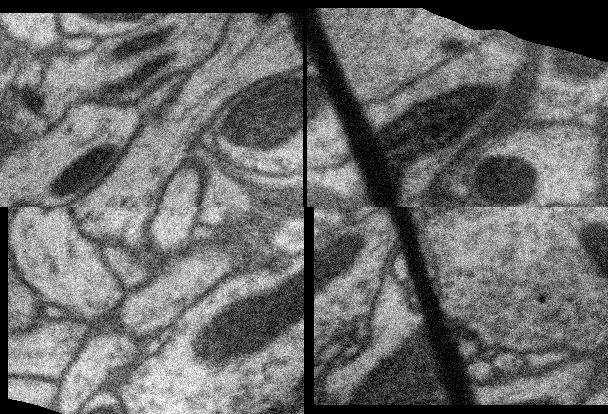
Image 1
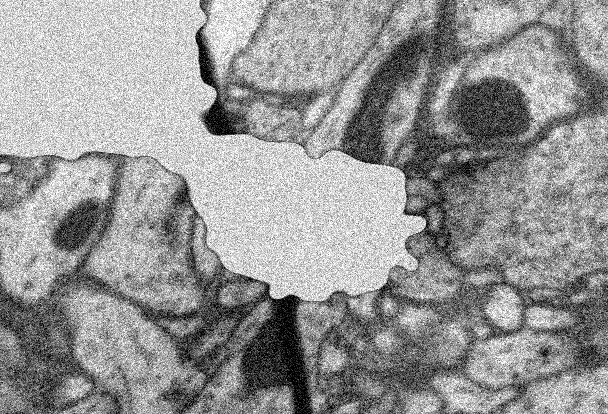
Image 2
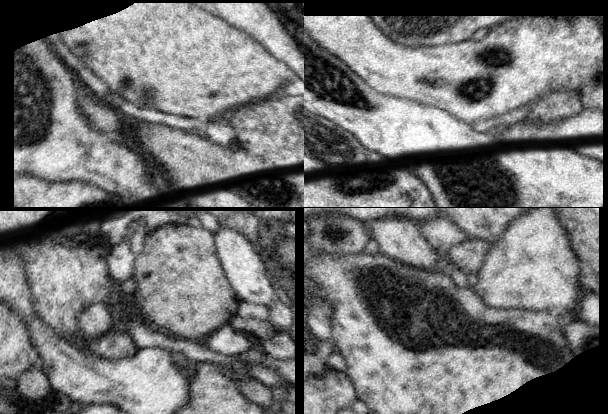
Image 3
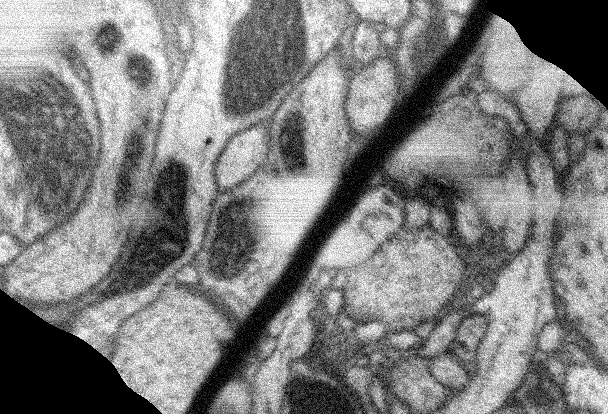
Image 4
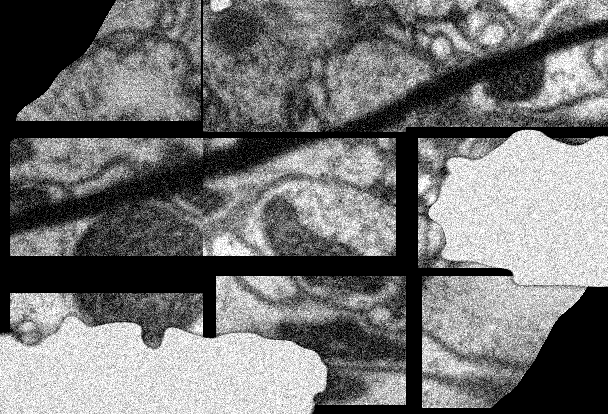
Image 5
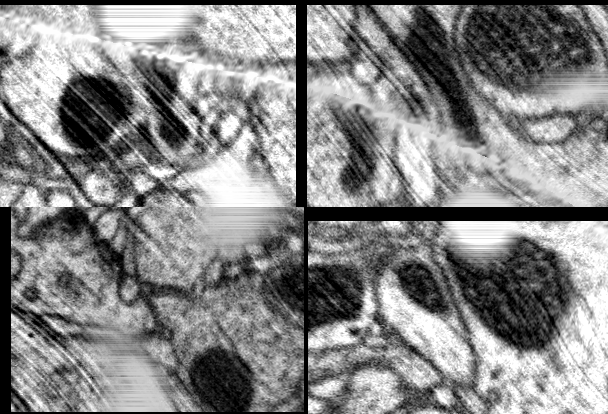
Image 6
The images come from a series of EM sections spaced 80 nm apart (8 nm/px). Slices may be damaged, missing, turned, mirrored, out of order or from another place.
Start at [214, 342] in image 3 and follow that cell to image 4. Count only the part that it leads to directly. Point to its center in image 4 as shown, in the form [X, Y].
[468, 224]

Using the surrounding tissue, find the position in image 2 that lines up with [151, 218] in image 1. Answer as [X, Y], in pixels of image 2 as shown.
[178, 271]

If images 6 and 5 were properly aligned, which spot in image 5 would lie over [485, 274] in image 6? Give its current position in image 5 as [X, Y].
[151, 238]

